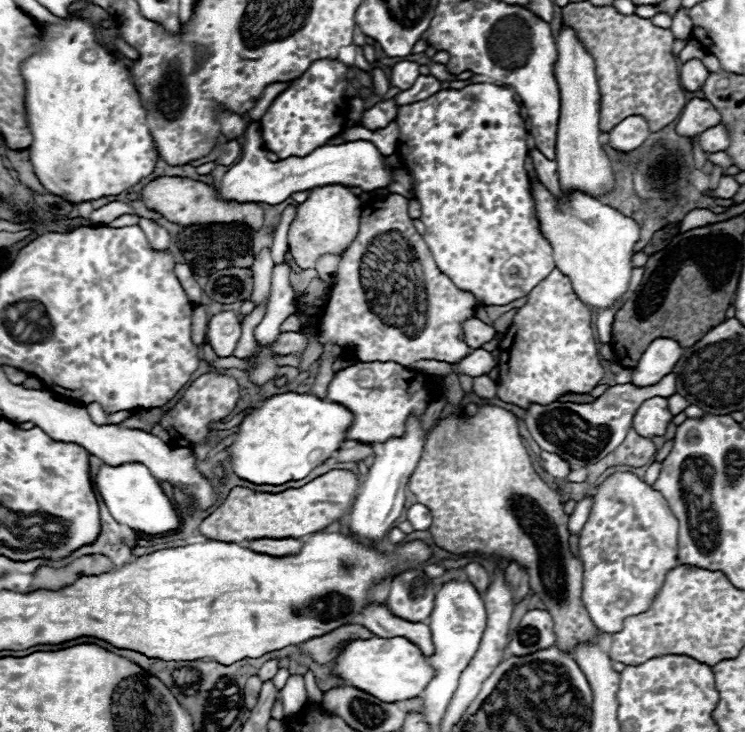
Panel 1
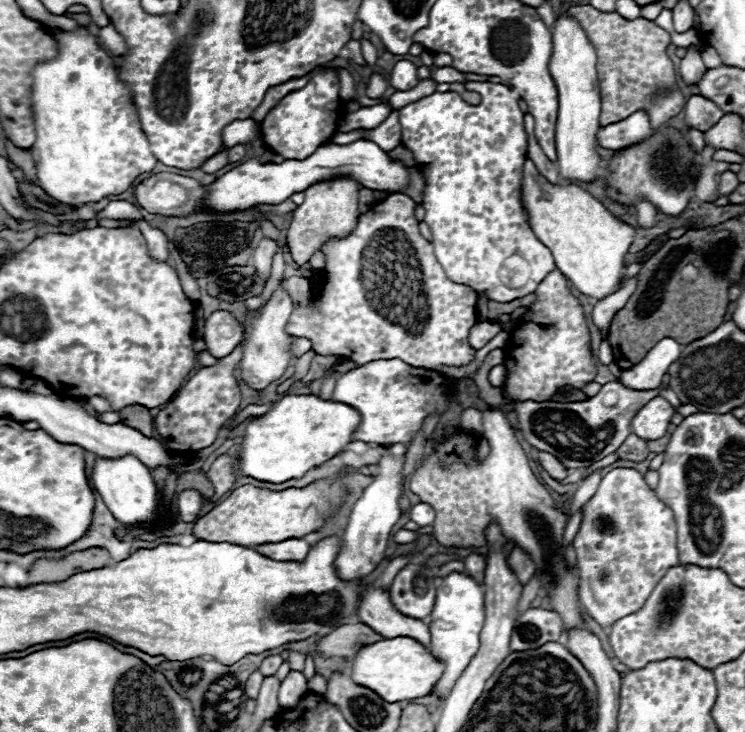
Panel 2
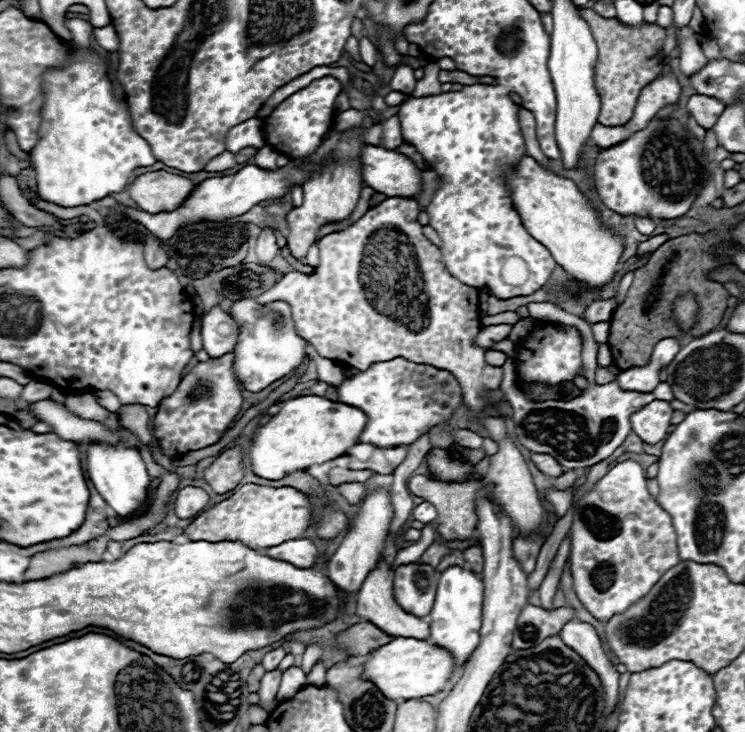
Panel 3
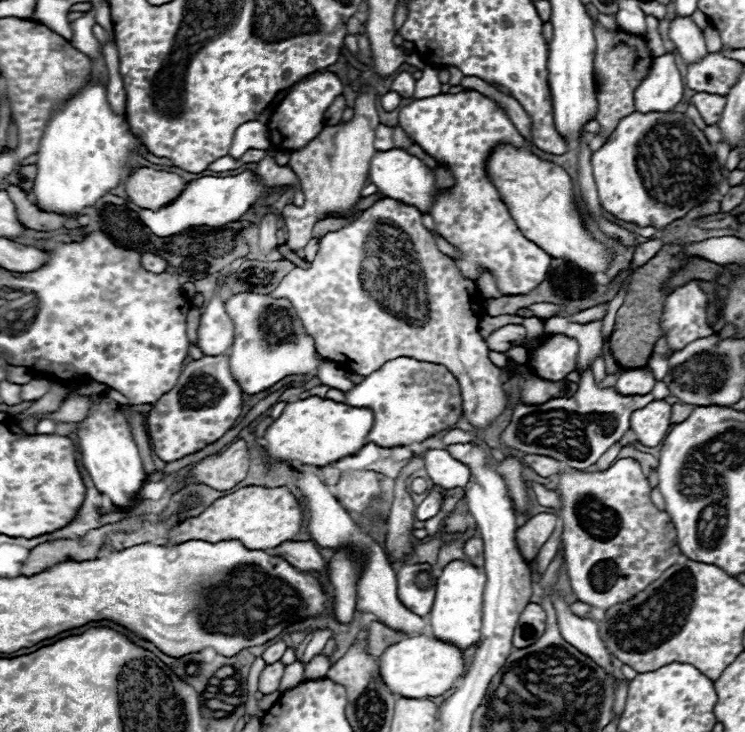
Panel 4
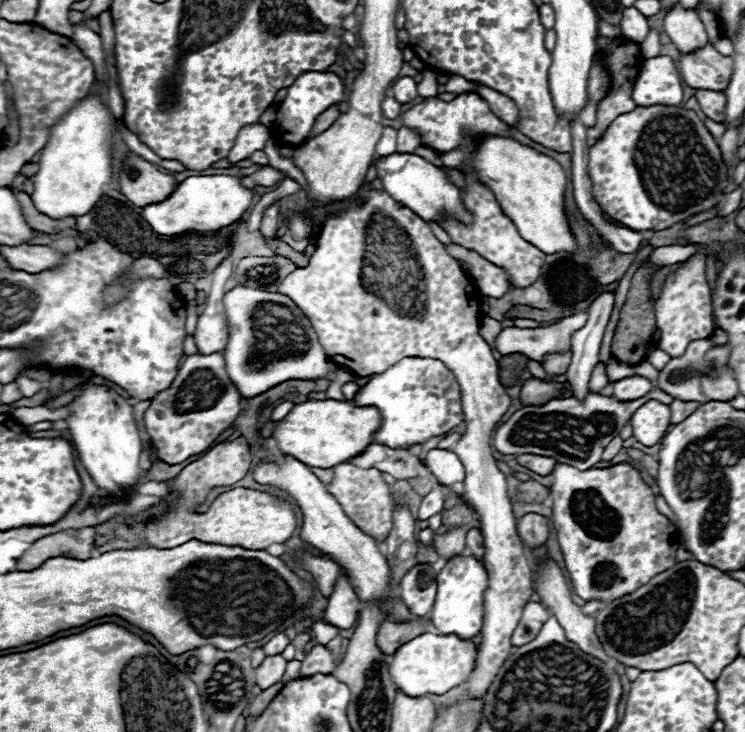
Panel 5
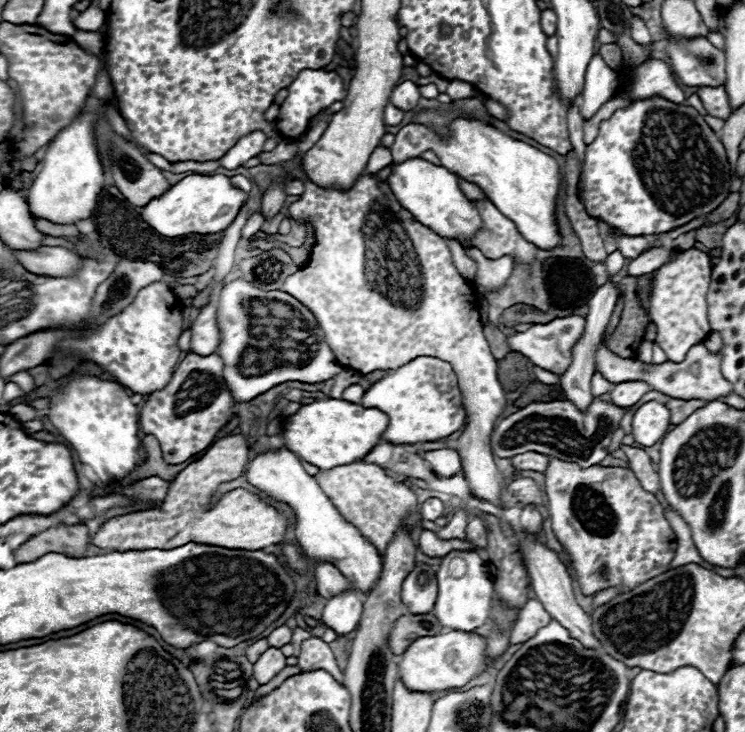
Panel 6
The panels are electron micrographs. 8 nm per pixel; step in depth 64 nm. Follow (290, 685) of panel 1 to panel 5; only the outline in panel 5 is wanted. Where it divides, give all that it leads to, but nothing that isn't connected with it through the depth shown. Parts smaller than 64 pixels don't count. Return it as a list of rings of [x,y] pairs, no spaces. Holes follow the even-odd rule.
[[[298,660],[288,662],[286,672],[284,672],[284,676],[282,676],[282,684],[288,684],[288,682],[292,682],[292,680],[298,680],[298,678],[302,676],[302,674],[300,674],[300,666],[302,666],[302,662],[298,662]]]

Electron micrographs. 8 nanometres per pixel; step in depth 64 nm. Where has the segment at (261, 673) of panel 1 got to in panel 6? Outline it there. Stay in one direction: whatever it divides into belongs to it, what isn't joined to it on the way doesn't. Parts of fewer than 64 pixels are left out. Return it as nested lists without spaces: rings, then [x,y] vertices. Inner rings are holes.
[[[280,626],[268,636],[268,646],[270,648],[282,648],[284,644],[290,644],[290,638],[292,638],[292,630],[288,626]]]

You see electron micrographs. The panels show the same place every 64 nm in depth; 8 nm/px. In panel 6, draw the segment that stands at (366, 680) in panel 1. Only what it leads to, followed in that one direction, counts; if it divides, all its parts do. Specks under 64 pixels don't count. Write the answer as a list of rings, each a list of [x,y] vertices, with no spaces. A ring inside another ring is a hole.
[[[448,632],[438,636],[422,636],[414,640],[402,656],[398,656],[398,678],[412,692],[440,692],[450,688],[460,688],[474,676],[486,670],[486,638],[474,632]]]

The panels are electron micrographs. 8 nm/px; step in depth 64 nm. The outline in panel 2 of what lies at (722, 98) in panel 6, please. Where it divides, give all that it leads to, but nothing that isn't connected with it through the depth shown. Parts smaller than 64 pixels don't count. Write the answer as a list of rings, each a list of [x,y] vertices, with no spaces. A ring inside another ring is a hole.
[[[692,96],[692,98],[688,98],[688,102],[684,106],[686,126],[702,130],[702,132],[712,128],[722,116],[724,116],[722,110],[712,100],[708,100],[704,96]]]

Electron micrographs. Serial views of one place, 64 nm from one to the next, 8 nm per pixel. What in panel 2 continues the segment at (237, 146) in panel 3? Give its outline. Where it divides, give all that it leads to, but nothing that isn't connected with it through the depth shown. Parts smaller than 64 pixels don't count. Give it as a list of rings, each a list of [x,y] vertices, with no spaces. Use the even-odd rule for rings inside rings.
[[[248,118],[248,120],[234,120],[222,132],[224,146],[228,146],[228,148],[234,146],[234,144],[246,144],[246,142],[250,142],[254,138],[258,138],[258,130],[256,130],[256,122],[252,118]]]

